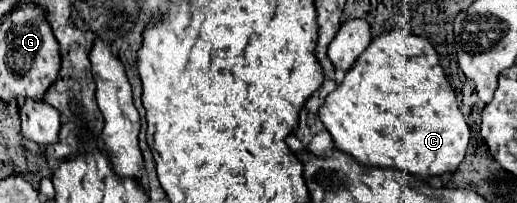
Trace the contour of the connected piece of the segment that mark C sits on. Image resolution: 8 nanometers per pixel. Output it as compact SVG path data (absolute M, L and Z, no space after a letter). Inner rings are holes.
M355 18L341 24L337 36L333 38L327 50L335 68L343 70L349 68L343 82L325 98L323 106L319 108L319 118L333 136L335 146L345 154L353 156L363 166L379 166L379 168L395 166L421 178L455 172L465 158L471 132L457 106L455 90L445 78L435 48L427 38L407 34L405 30L389 30L379 34L371 44L369 42L371 42L371 26L367 24L367 20Z

